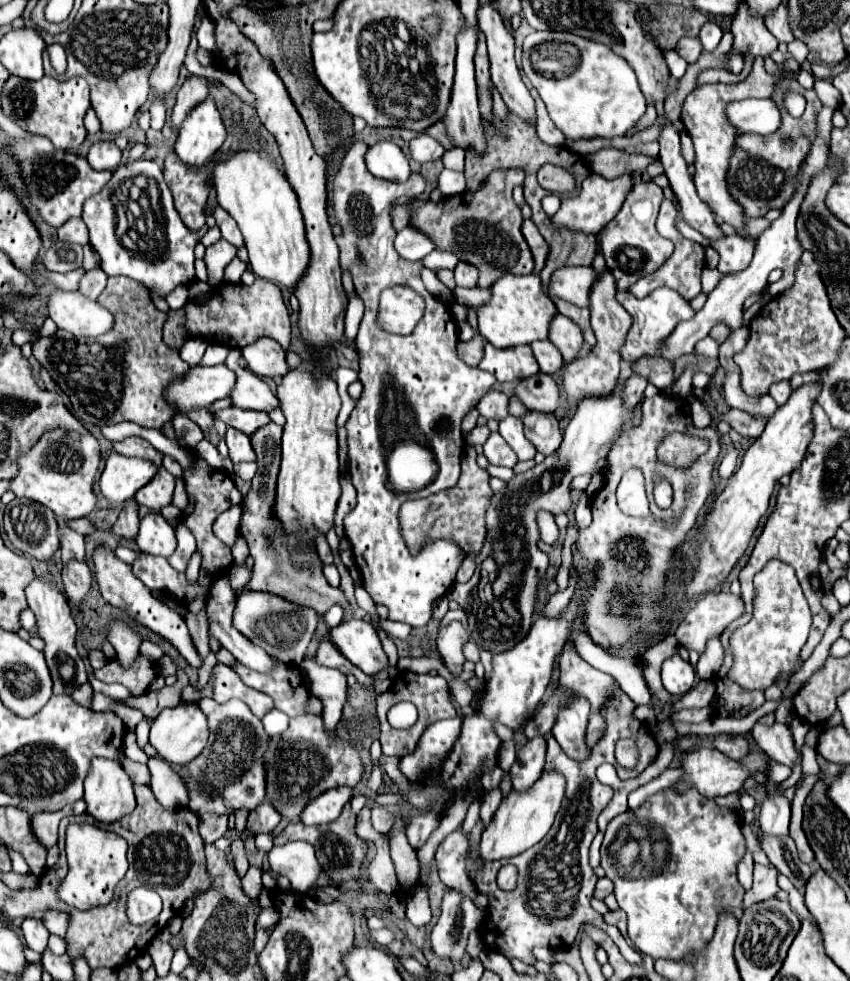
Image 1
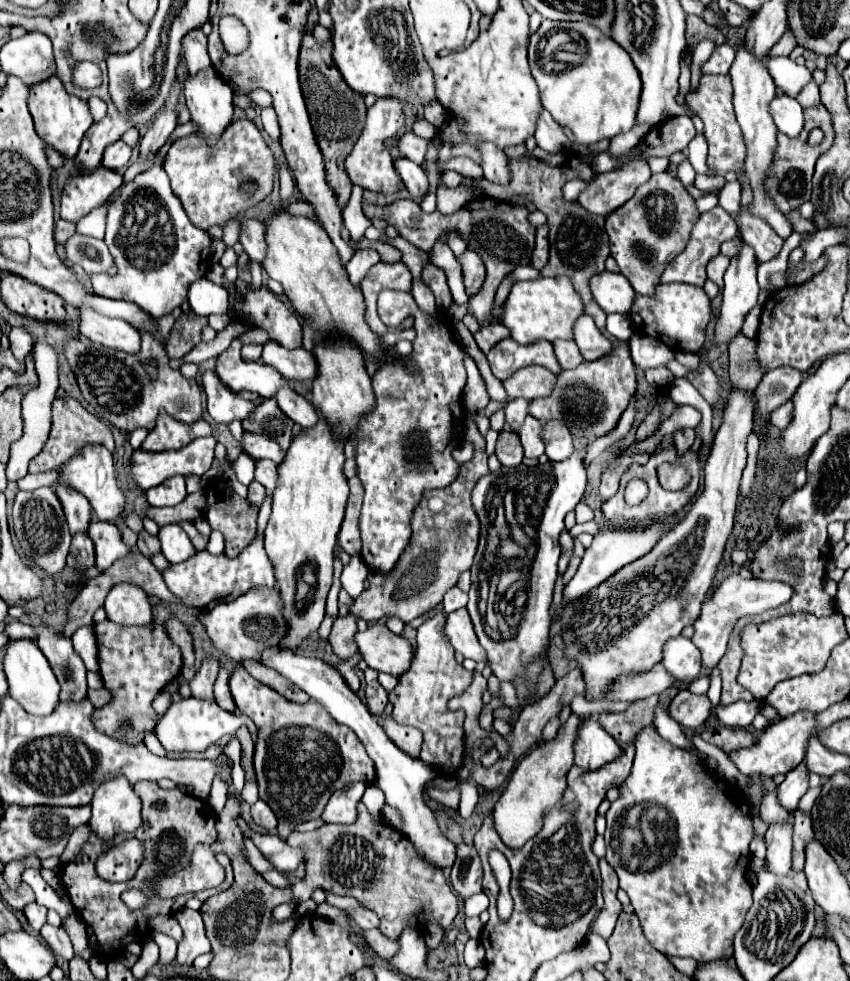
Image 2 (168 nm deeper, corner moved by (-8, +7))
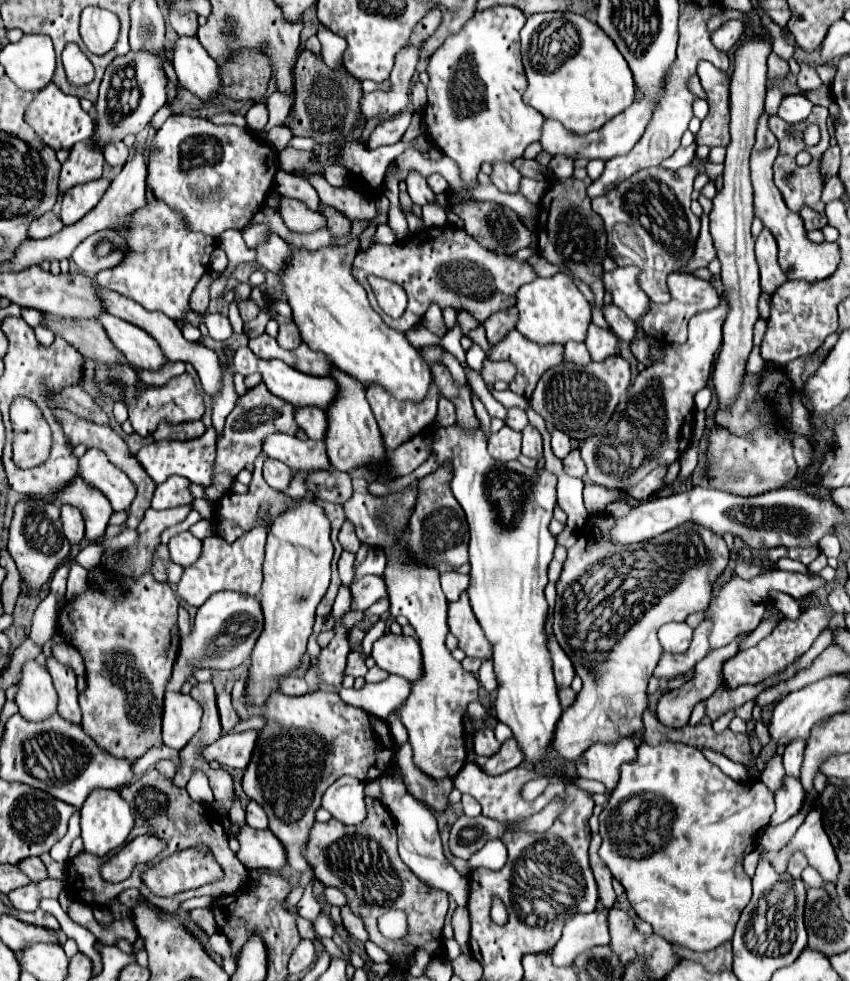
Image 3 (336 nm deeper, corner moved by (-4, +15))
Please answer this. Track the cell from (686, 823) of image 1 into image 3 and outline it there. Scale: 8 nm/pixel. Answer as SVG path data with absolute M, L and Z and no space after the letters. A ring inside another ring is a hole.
M660 742L656 746L650 744L640 744L638 746L638 756L636 760L632 760L630 764L622 764L620 766L620 780L616 784L616 788L610 792L608 802L604 804L604 810L600 814L600 836L602 836L602 846L600 846L600 858L604 860L604 864L610 868L612 876L624 886L626 894L628 894L628 902L630 906L636 910L636 914L648 922L654 928L654 934L662 936L664 940L668 940L670 944L678 944L682 948L694 950L694 952L708 952L714 950L718 946L722 946L724 942L732 940L734 934L734 926L740 918L740 912L746 908L750 896L752 896L752 886L750 886L750 877L744 872L742 860L748 852L754 850L754 842L758 832L768 824L770 814L774 808L774 794L768 792L768 788L764 788L764 784L752 782L750 784L740 784L734 782L732 778L728 778L718 766L710 764L704 754L688 744L680 744L680 742ZM628 798L640 798L640 808L636 810L634 818L626 818L624 814L620 814L620 806L628 800Z

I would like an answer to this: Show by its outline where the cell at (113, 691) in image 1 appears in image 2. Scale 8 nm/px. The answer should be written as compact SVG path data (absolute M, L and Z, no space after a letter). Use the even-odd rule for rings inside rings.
M90 626L78 628L72 636L72 646L76 650L76 654L82 658L84 666L92 672L98 672L98 652L96 652L96 640L94 640L94 632Z

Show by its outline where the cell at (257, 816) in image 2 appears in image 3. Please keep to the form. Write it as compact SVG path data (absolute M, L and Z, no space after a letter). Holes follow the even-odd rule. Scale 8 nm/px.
M250 800L246 808L246 824L252 828L268 828L268 816L260 804Z

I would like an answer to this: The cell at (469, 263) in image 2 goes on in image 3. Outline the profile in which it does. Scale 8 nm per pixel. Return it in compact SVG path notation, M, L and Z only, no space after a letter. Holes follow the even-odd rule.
M424 228L412 234L408 240L392 246L372 244L368 250L360 250L356 254L352 274L366 290L370 274L392 280L406 290L408 310L400 320L388 318L370 298L370 304L382 316L382 320L398 332L406 332L416 326L432 302L438 302L440 308L454 306L456 310L470 310L472 316L484 322L490 314L514 306L516 288L536 278L534 270L526 262L518 262L512 256L496 256L494 252L488 252L476 244L476 240L472 240L472 236L468 236L464 230L456 228Z

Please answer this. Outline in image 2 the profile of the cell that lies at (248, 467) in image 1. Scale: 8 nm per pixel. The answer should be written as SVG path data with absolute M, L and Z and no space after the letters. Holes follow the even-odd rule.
M260 460L256 464L256 482L260 482L266 492L272 494L278 484L278 466L272 460Z

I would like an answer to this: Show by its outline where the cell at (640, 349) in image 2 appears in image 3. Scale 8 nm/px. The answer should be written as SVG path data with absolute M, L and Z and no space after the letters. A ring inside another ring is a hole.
M610 304L610 306L604 306L602 310L604 310L606 322L610 324L612 332L614 332L620 340L632 344L632 342L638 338L638 328L636 328L636 324L634 324L632 320L628 320L628 318L620 312L620 308L616 308L614 304Z

